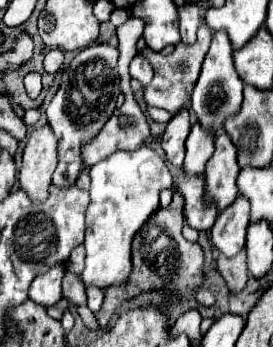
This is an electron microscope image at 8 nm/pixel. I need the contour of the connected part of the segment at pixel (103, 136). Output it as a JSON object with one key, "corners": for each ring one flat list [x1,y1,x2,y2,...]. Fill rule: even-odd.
{"corners":[[131,92,123,94,123,106,111,114,109,122,101,128,97,138,93,138,93,142,85,142,85,146,81,148,81,158,85,158,85,166,93,166,105,160,115,150,135,150,147,142,149,126,145,114,137,106]]}

